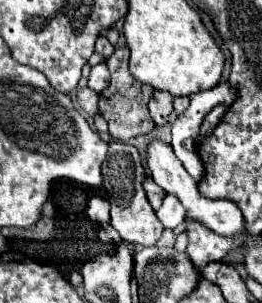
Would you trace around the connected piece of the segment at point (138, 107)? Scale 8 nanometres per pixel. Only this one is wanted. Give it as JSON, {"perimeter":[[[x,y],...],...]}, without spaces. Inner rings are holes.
{"perimeter":[[[128,46],[116,48],[114,54],[106,60],[106,66],[110,70],[110,84],[104,92],[100,92],[100,114],[106,118],[108,122],[108,130],[112,134],[112,138],[118,140],[128,140],[134,136],[142,136],[148,134],[154,128],[154,122],[148,114],[148,100],[150,100],[150,92],[146,96],[146,86],[140,84],[130,72],[128,72]]]}

